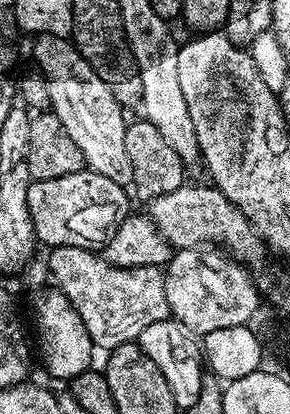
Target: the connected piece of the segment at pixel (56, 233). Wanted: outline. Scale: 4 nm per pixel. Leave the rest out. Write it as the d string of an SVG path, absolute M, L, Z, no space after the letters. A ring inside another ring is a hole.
M84 170L77 174L65 174L61 178L31 180L29 183L29 214L33 218L35 239L48 249L61 246L77 246L94 249L106 245L107 241L125 222L132 211L132 197L127 197L128 189L122 184ZM131 199L131 200L130 200ZM99 244L99 245L95 245Z

